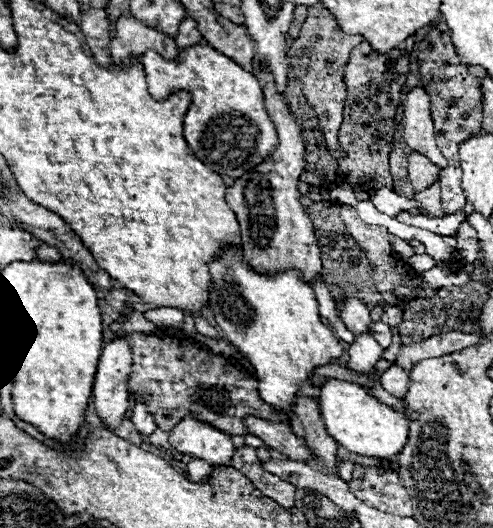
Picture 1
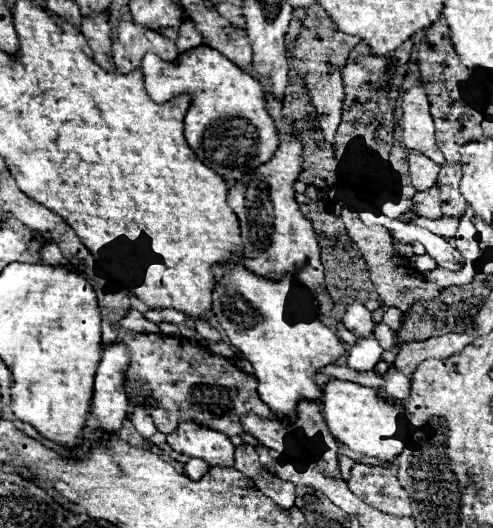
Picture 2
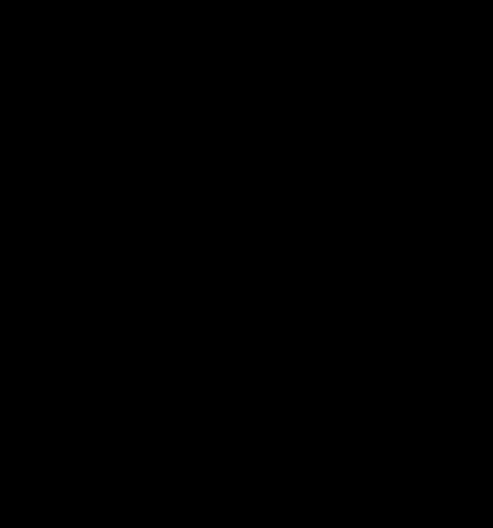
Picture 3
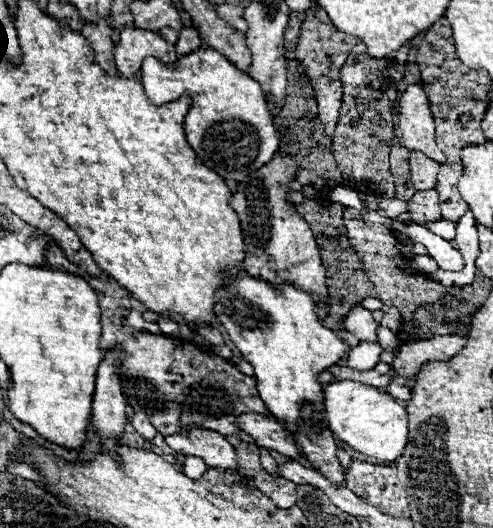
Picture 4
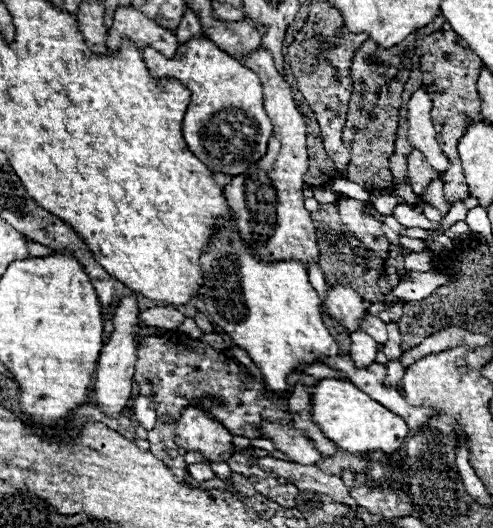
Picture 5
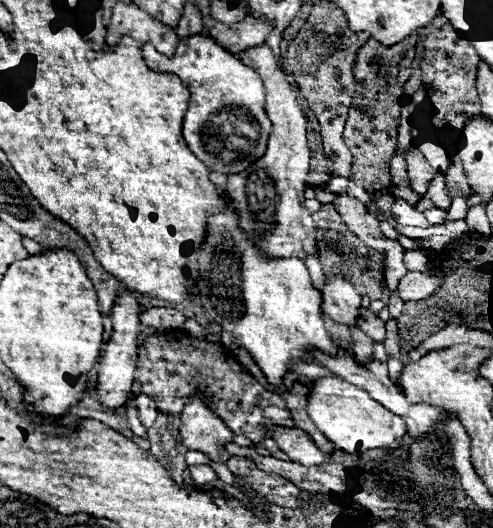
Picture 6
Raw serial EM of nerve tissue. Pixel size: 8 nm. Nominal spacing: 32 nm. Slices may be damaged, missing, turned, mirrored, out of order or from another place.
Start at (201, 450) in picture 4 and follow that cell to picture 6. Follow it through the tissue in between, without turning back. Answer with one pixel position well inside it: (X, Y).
(201, 430)

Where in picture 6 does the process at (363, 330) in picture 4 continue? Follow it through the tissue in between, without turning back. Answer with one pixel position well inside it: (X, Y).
(341, 302)

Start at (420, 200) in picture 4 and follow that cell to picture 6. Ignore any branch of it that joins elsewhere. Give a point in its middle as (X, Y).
(437, 193)

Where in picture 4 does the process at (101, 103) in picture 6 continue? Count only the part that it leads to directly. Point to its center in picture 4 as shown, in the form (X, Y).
(90, 146)

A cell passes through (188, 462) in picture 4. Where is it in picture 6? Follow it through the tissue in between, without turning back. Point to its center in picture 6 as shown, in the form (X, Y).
(203, 474)

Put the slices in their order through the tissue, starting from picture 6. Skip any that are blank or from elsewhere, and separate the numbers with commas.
6, 5, 1, 2, 4

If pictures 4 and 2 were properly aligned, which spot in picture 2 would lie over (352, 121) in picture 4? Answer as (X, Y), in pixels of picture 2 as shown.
(352, 121)

